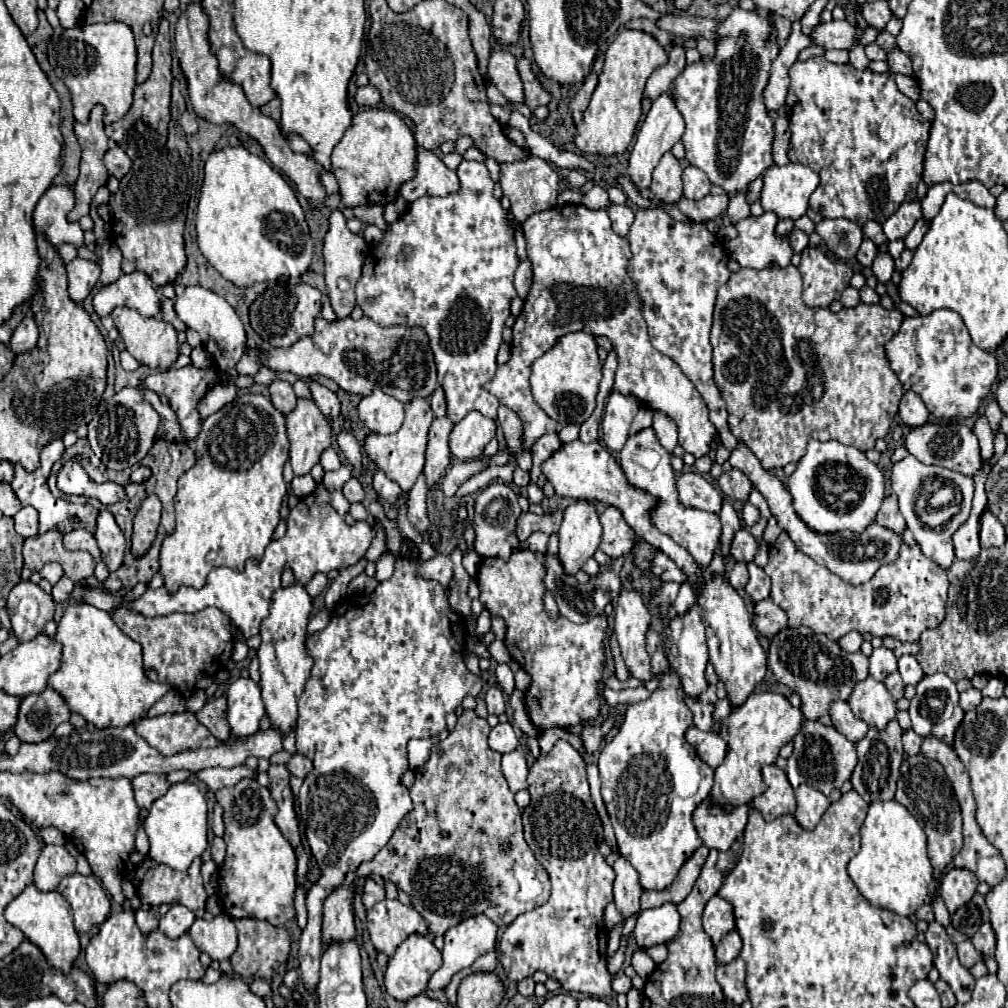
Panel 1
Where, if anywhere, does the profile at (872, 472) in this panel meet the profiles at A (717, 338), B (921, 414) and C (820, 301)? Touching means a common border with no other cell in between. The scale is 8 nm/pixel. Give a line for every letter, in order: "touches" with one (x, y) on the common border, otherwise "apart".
A: touches (828, 441)
B: apart
C: apart

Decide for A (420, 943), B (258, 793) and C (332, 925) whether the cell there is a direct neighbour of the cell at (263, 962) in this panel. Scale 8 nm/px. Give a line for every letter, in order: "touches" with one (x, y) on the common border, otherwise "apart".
A: apart
B: touches (260, 919)
C: apart

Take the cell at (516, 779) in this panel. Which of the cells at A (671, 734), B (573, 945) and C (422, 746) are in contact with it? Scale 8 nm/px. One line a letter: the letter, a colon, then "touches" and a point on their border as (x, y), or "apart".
A: apart
B: touches (527, 778)
C: apart

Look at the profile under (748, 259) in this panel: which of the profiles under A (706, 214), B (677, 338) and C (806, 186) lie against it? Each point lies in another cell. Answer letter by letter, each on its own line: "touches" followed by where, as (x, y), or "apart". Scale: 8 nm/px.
A: apart
B: touches (726, 251)
C: touches (773, 213)

